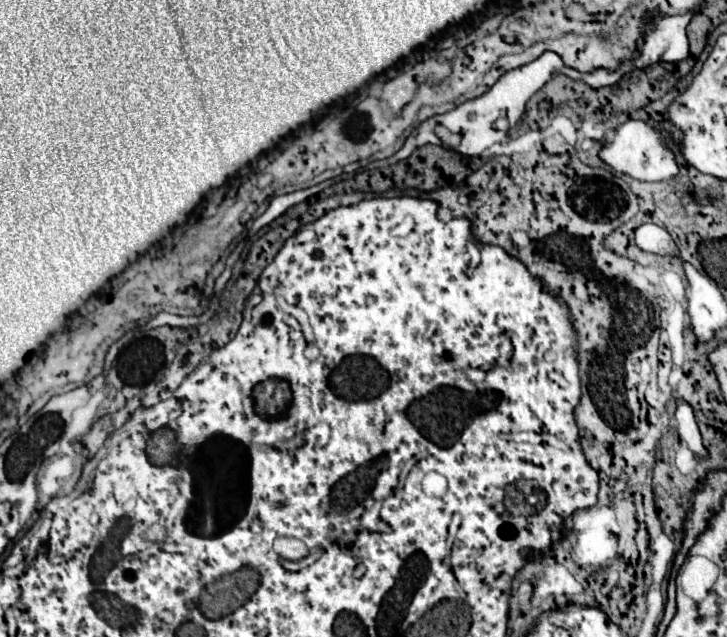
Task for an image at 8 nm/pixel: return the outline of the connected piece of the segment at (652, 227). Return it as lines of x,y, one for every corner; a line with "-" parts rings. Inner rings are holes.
646,222
640,224
634,230
636,236
636,246
644,252
650,254
660,254
660,256
672,256
672,258
680,258
680,250
676,248
676,242
672,240
672,236
658,224

